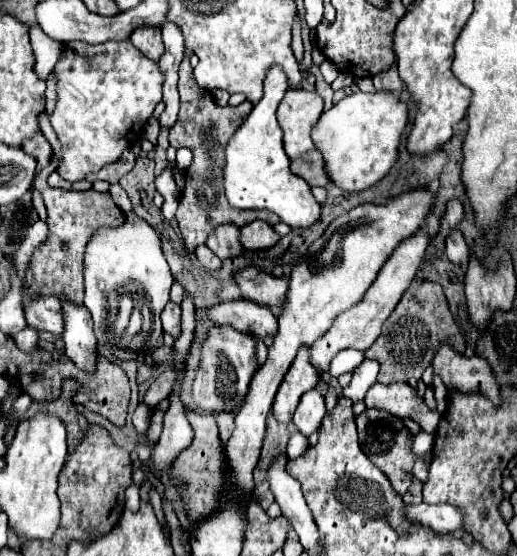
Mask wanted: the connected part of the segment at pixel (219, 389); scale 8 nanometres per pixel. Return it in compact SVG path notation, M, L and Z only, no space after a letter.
M211 325L207 341L203 345L203 361L193 383L193 399L199 411L239 411L249 381L257 371L255 361L255 339L251 333L239 333L233 327Z

